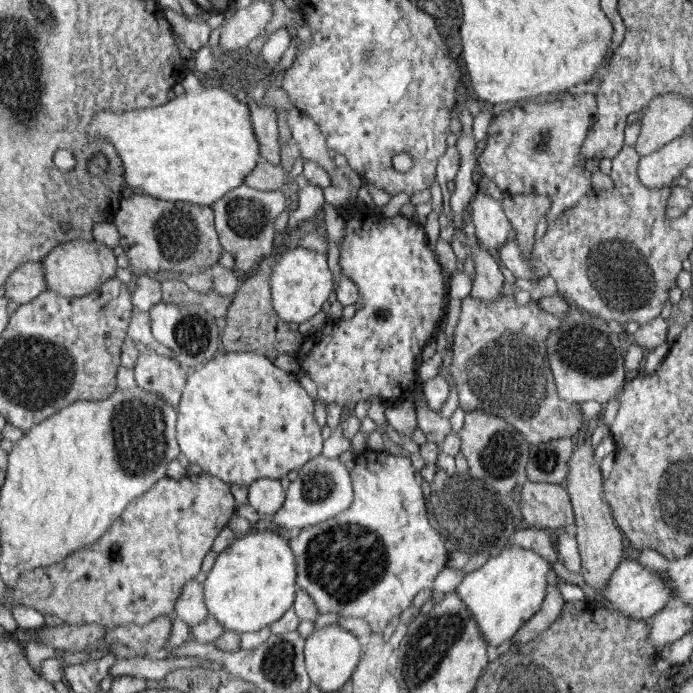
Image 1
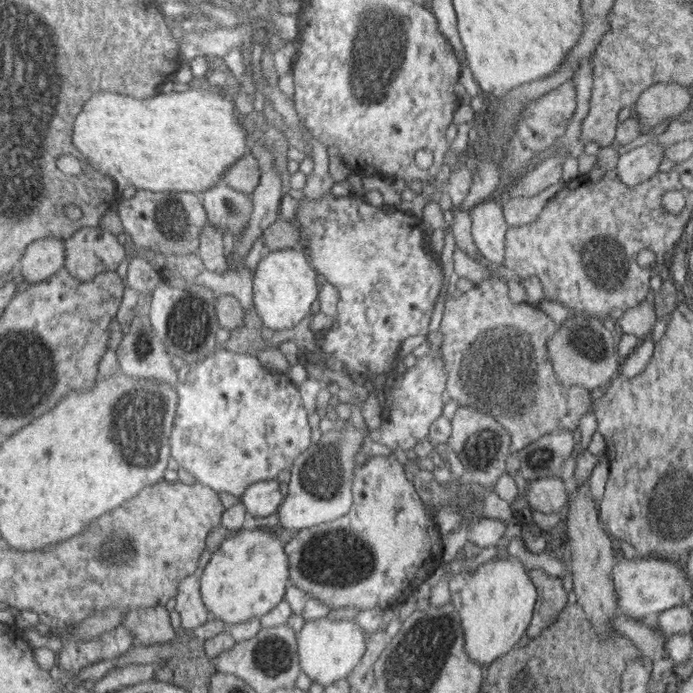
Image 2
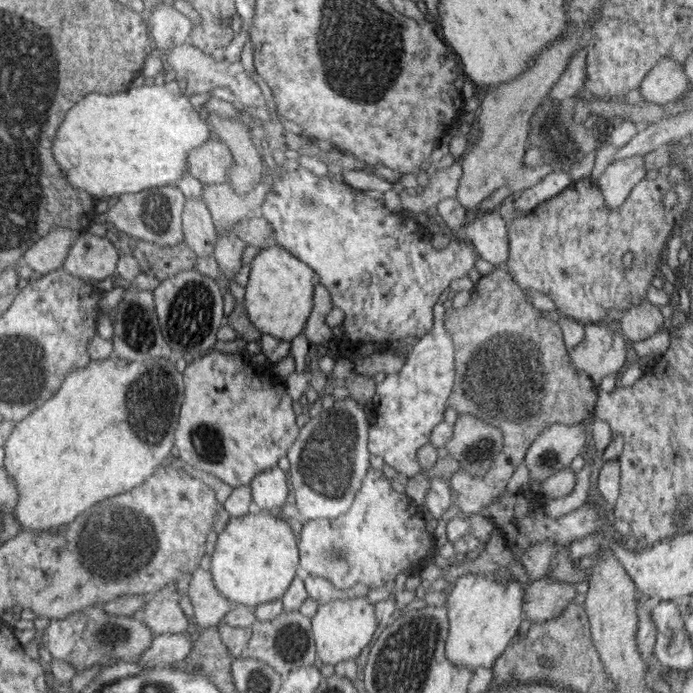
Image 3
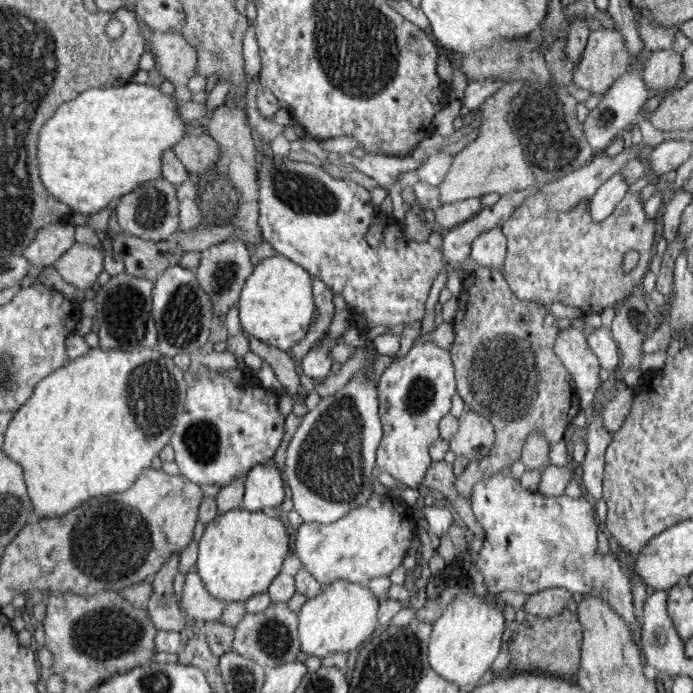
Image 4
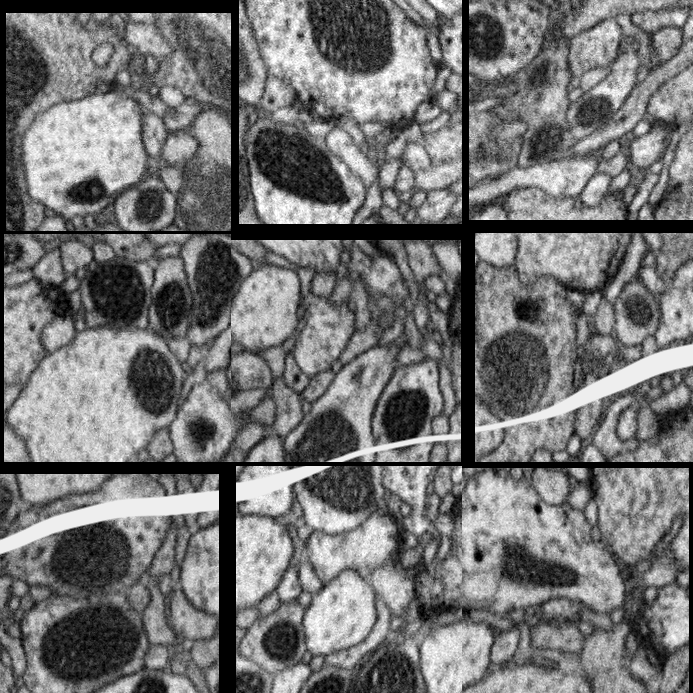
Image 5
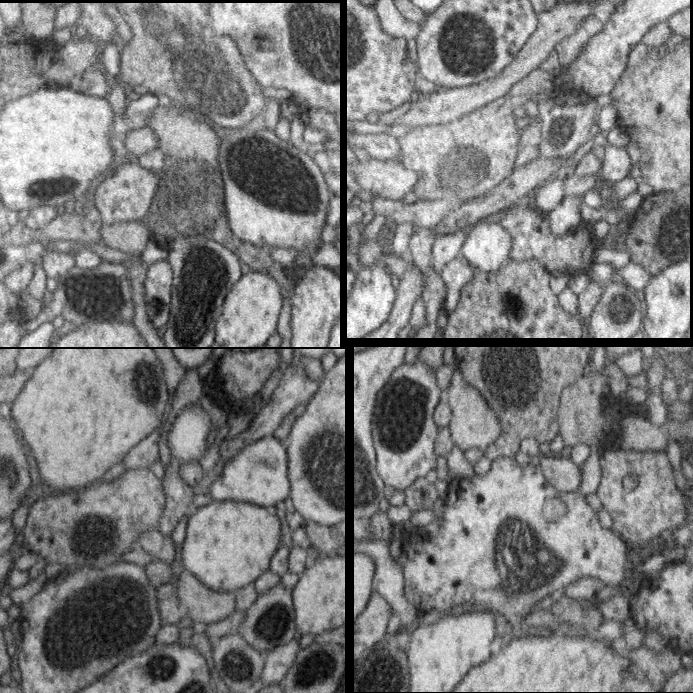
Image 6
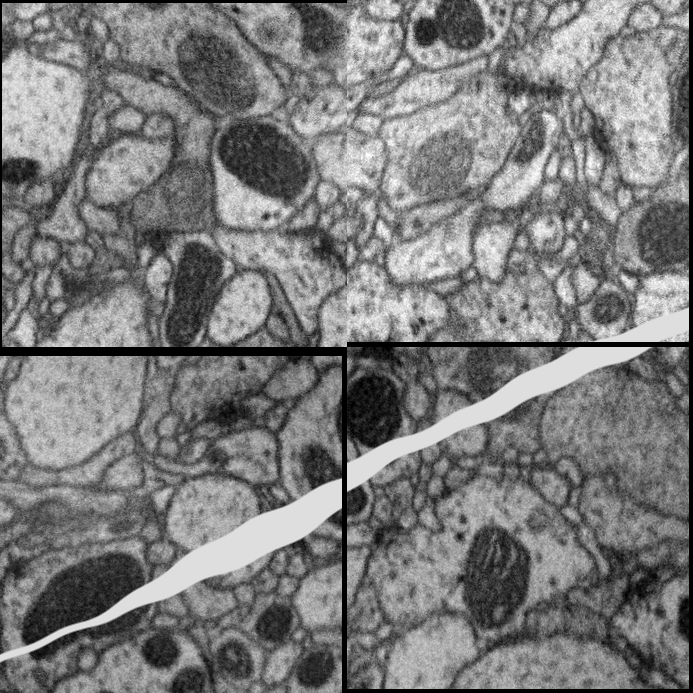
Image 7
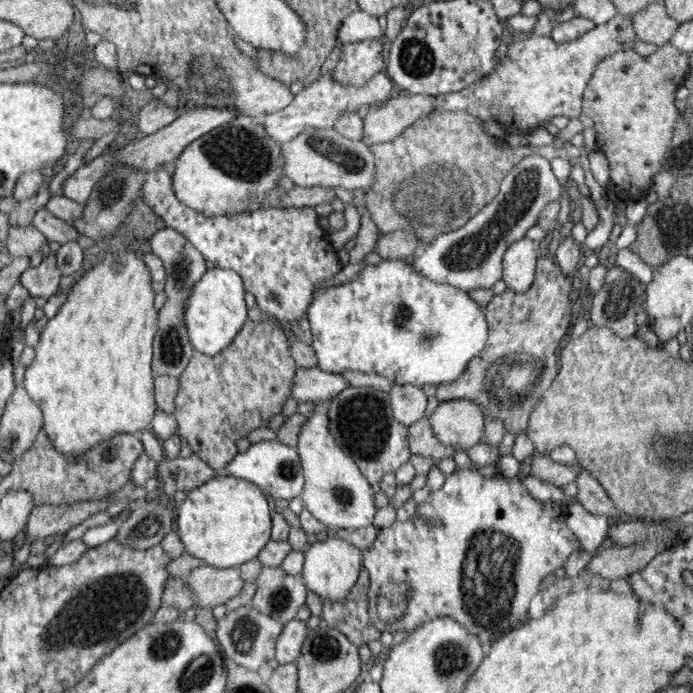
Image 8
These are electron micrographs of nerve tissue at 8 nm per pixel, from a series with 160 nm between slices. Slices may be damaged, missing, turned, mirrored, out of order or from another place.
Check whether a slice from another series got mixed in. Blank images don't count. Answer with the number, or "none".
none

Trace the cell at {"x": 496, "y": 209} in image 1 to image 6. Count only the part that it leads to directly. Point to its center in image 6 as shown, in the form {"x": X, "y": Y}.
{"x": 487, "y": 246}

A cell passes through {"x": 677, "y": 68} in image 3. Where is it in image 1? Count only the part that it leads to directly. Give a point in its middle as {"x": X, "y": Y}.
{"x": 664, "y": 120}

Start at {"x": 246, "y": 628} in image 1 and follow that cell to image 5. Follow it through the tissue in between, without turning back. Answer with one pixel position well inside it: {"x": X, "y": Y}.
{"x": 243, "y": 559}

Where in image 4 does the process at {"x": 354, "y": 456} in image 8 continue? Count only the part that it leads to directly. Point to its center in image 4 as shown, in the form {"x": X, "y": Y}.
{"x": 415, "y": 394}

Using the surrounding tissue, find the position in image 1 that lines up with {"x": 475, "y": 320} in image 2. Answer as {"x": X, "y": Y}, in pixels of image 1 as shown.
{"x": 479, "y": 324}

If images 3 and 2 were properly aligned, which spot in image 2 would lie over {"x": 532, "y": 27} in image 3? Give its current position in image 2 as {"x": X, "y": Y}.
{"x": 528, "y": 26}

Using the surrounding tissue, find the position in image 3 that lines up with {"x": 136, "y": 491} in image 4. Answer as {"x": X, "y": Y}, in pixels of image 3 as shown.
{"x": 137, "y": 489}

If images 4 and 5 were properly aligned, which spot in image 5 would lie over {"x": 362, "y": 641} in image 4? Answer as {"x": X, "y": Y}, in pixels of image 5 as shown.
{"x": 368, "y": 651}

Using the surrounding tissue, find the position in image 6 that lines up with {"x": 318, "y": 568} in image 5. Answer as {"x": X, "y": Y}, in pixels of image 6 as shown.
{"x": 310, "y": 560}

